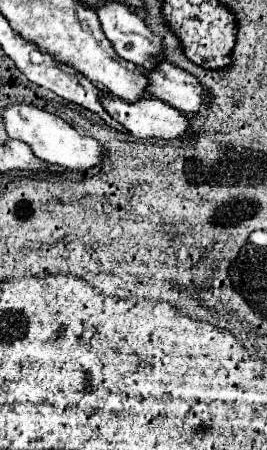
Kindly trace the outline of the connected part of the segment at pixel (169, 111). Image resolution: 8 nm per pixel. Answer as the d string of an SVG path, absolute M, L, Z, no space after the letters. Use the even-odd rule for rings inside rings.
M102 90L102 92L104 92L104 96L102 96L104 110L116 122L120 122L132 136L136 136L138 140L144 140L144 138L166 138L166 140L170 140L170 138L182 136L188 130L186 116L180 110L168 106L166 102L162 102L158 98L152 98L152 96L144 98L142 96L138 102L126 102L126 100L120 100L118 96L112 96L112 92L108 92L108 90Z

